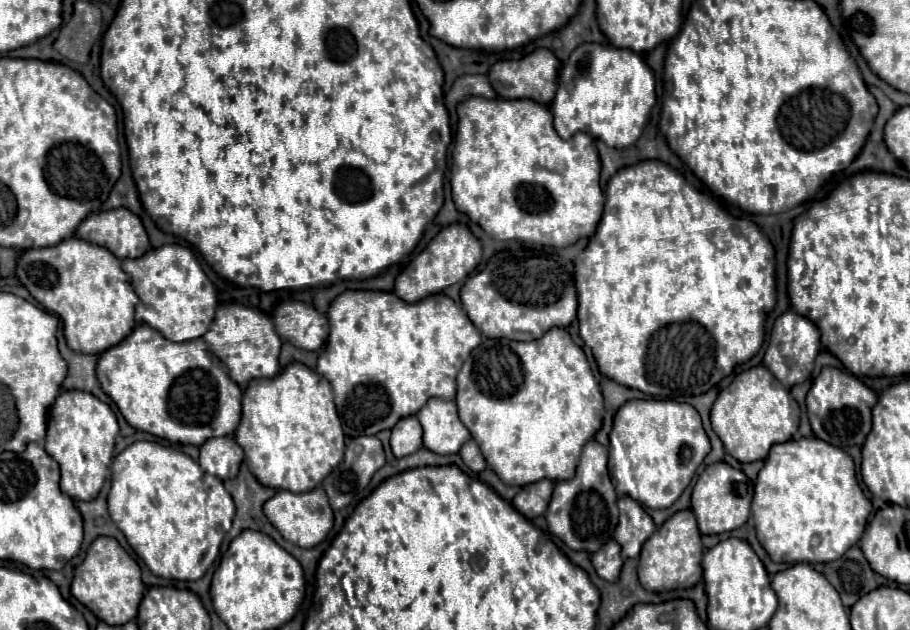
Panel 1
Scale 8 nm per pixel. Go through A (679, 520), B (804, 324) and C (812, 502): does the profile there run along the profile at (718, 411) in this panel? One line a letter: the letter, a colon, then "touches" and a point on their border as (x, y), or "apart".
A: apart
B: touches (775, 377)
C: touches (776, 444)

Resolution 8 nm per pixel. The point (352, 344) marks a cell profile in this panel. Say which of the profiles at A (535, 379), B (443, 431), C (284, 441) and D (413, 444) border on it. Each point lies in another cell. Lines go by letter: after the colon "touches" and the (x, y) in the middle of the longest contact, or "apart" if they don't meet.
A: touches (462, 364)
B: touches (432, 398)
C: touches (332, 399)
D: touches (402, 417)

